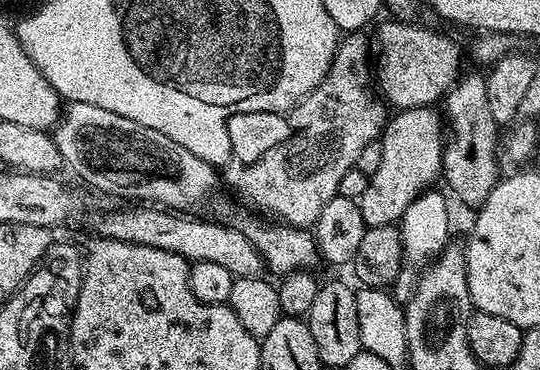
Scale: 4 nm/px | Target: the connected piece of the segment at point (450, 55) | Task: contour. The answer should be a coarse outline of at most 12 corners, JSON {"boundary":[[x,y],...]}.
{"boundary":[[417,21],[376,24],[375,87],[397,111],[440,104],[460,45]]}

